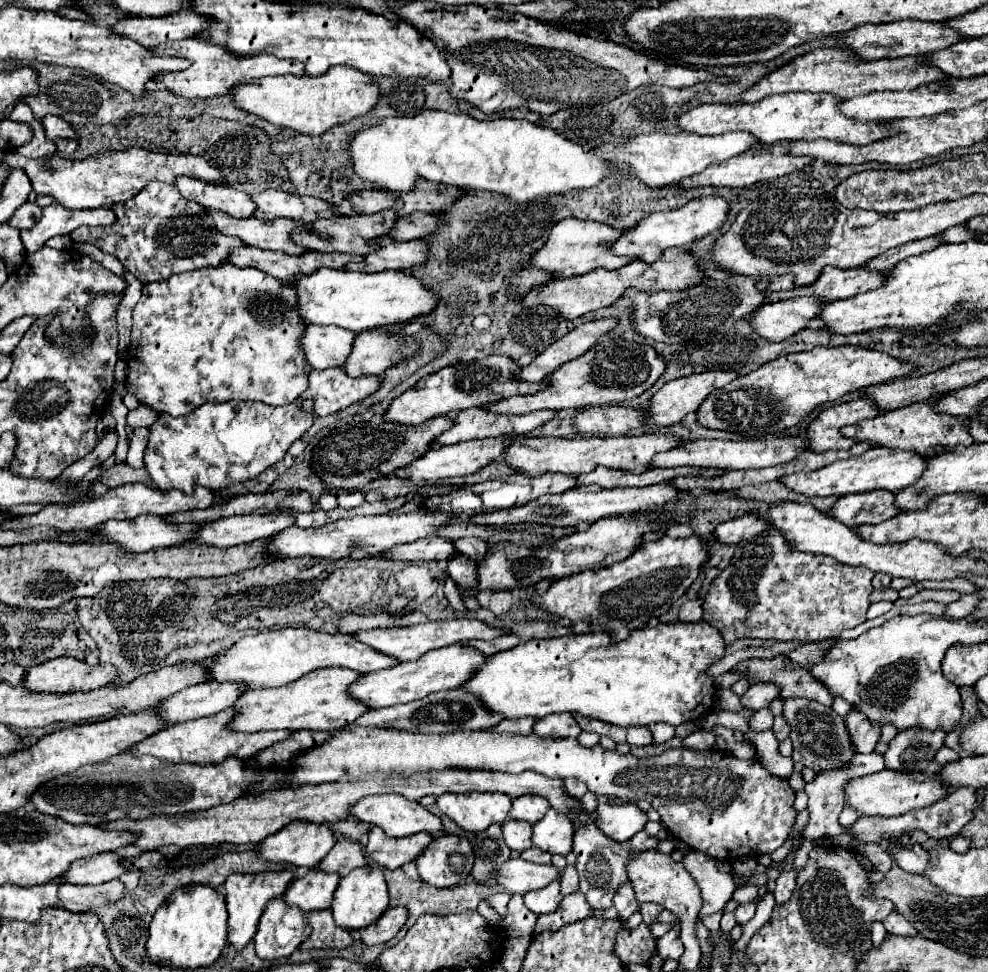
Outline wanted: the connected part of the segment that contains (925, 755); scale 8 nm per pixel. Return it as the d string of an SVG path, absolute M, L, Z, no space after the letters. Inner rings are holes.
M922 728L898 732L884 754L886 768L900 772L926 770L928 762L932 762L936 752L944 746L944 736L946 734L940 730L928 732Z

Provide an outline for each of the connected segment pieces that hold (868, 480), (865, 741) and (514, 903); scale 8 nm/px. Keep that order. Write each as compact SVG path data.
M872 448L864 452L862 456L852 456L848 460L834 462L830 466L824 466L814 472L800 472L792 476L784 476L782 482L806 496L846 496L846 494L858 494L866 490L892 490L900 492L902 488L908 488L914 484L926 468L926 458L920 456L918 452L896 452L892 448Z
M852 708L846 716L848 732L852 736L856 752L872 752L876 742L880 740L880 724L872 724L868 718L864 718L864 712L858 708Z
M514 894L508 904L506 916L502 920L502 928L508 932L508 936L528 936L532 934L534 924L536 924L536 914L528 912L522 896Z

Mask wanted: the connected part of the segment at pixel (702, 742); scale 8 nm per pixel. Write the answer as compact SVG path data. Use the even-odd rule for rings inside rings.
M699 730L687 736L683 740L683 746L702 751L712 749L715 742L716 736L711 731Z

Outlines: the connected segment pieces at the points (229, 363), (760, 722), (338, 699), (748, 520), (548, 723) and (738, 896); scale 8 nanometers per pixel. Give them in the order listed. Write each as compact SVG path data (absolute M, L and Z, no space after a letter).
M224 262L216 268L182 272L174 274L164 282L144 284L142 300L138 300L138 304L134 306L132 318L134 318L134 330L132 330L132 344L128 350L126 382L132 384L132 394L138 398L138 402L148 408L154 408L156 412L164 412L170 416L186 416L190 410L206 402L228 402L228 400L258 400L270 406L284 406L294 402L308 388L308 374L312 366L308 364L304 352L300 352L300 336L304 336L306 324L304 320L300 320L300 314L296 312L296 288L292 288L292 282L276 280L274 276L268 276L256 268L240 268L232 266L230 262Z
M764 708L757 711L754 718L750 720L750 726L755 732L761 732L771 729L774 722L774 716L771 714L769 708Z
M322 668L320 672L310 672L310 676L302 676L300 680L280 686L280 688L262 688L250 690L238 698L236 708L238 716L230 722L232 730L240 732L258 732L258 730L324 730L334 732L340 730L354 720L358 720L368 706L360 704L354 696L350 696L348 688L352 682L362 678L364 674L352 672L348 668Z
M744 514L740 518L718 524L714 530L714 536L724 544L738 544L738 542L750 540L770 528L772 528L772 524L764 524L764 520L760 520L760 516Z
M552 714L552 716L544 716L544 720L536 720L532 732L538 734L538 736L578 738L582 730L576 724L576 718L572 714Z
M740 886L740 888L734 892L734 896L732 896L732 898L734 898L736 902L744 904L752 902L756 896L758 896L758 888L756 888L756 886Z

